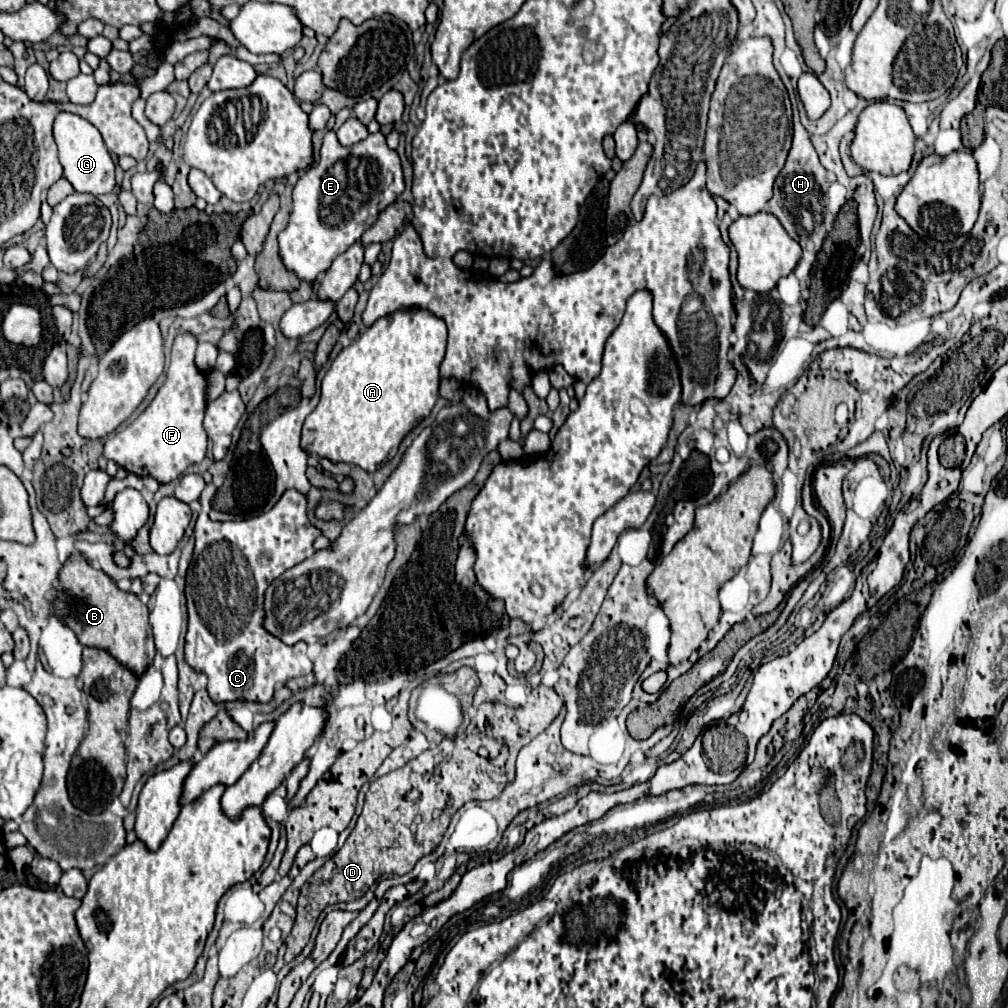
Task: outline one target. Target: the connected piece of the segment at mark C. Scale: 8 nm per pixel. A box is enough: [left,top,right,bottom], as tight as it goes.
[186,490,320,702]

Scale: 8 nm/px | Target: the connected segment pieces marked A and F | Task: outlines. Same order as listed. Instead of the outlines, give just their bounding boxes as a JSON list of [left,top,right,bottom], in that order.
[[304,308,446,472],[104,336,208,484]]

